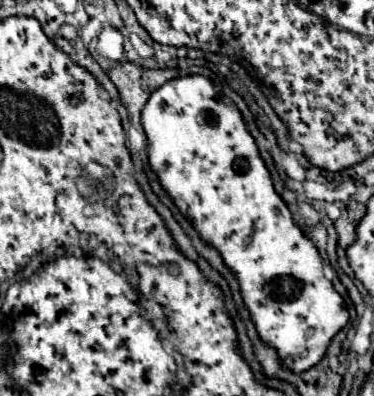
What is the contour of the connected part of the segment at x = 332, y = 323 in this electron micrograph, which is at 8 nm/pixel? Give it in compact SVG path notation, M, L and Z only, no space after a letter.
M189 75L171 79L153 91L143 107L141 123L147 135L149 167L157 173L161 187L173 199L177 209L191 221L201 239L215 247L221 253L223 263L235 273L241 297L257 327L259 339L273 347L281 365L293 373L303 373L317 365L333 335L349 321L349 313L343 297L323 275L323 261L317 247L295 225L287 205L275 193L271 175L239 109L235 105L227 107L207 77Z

